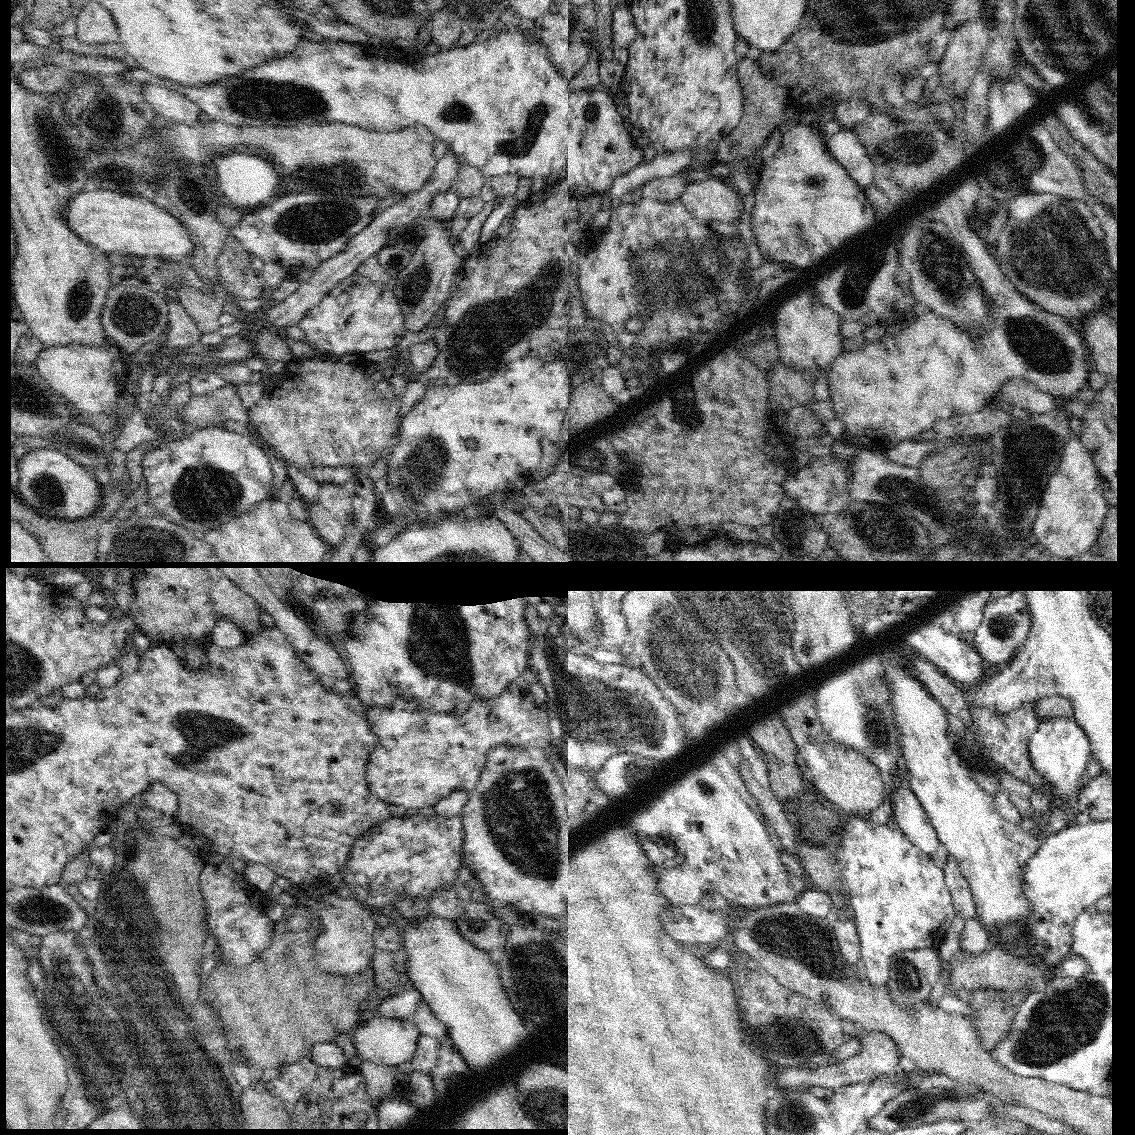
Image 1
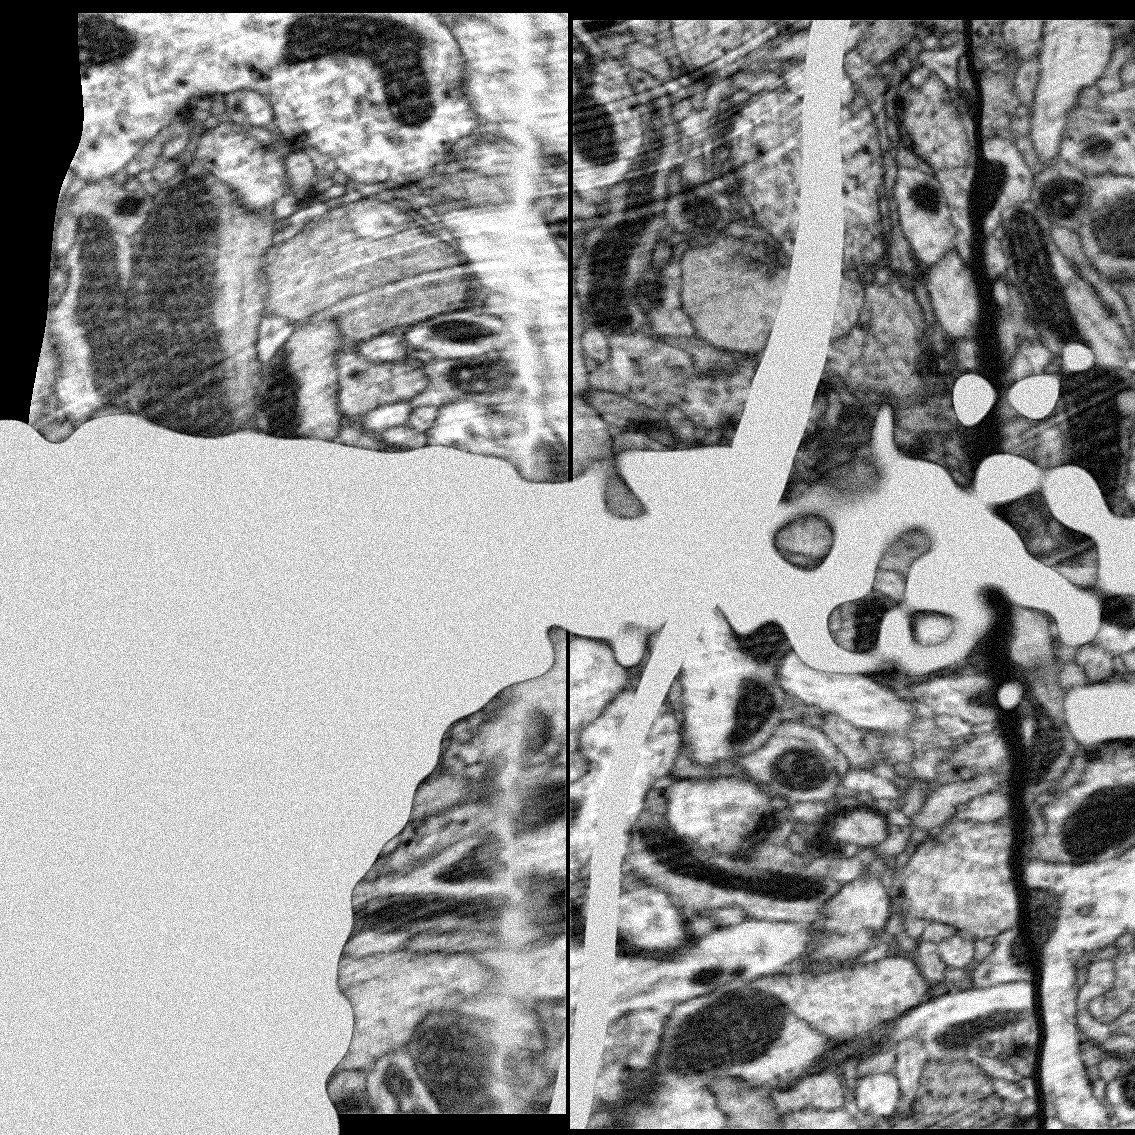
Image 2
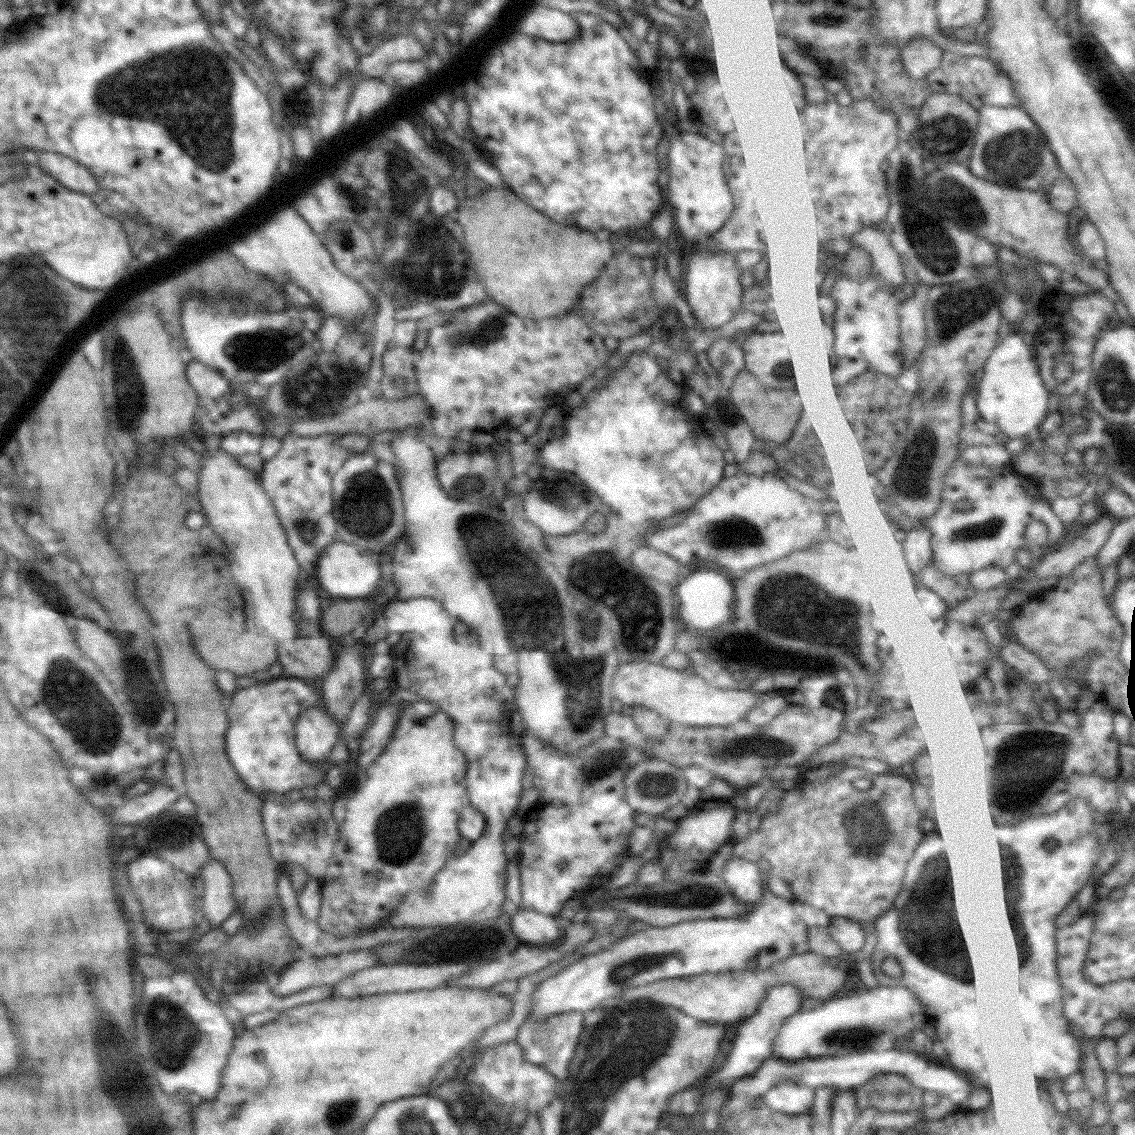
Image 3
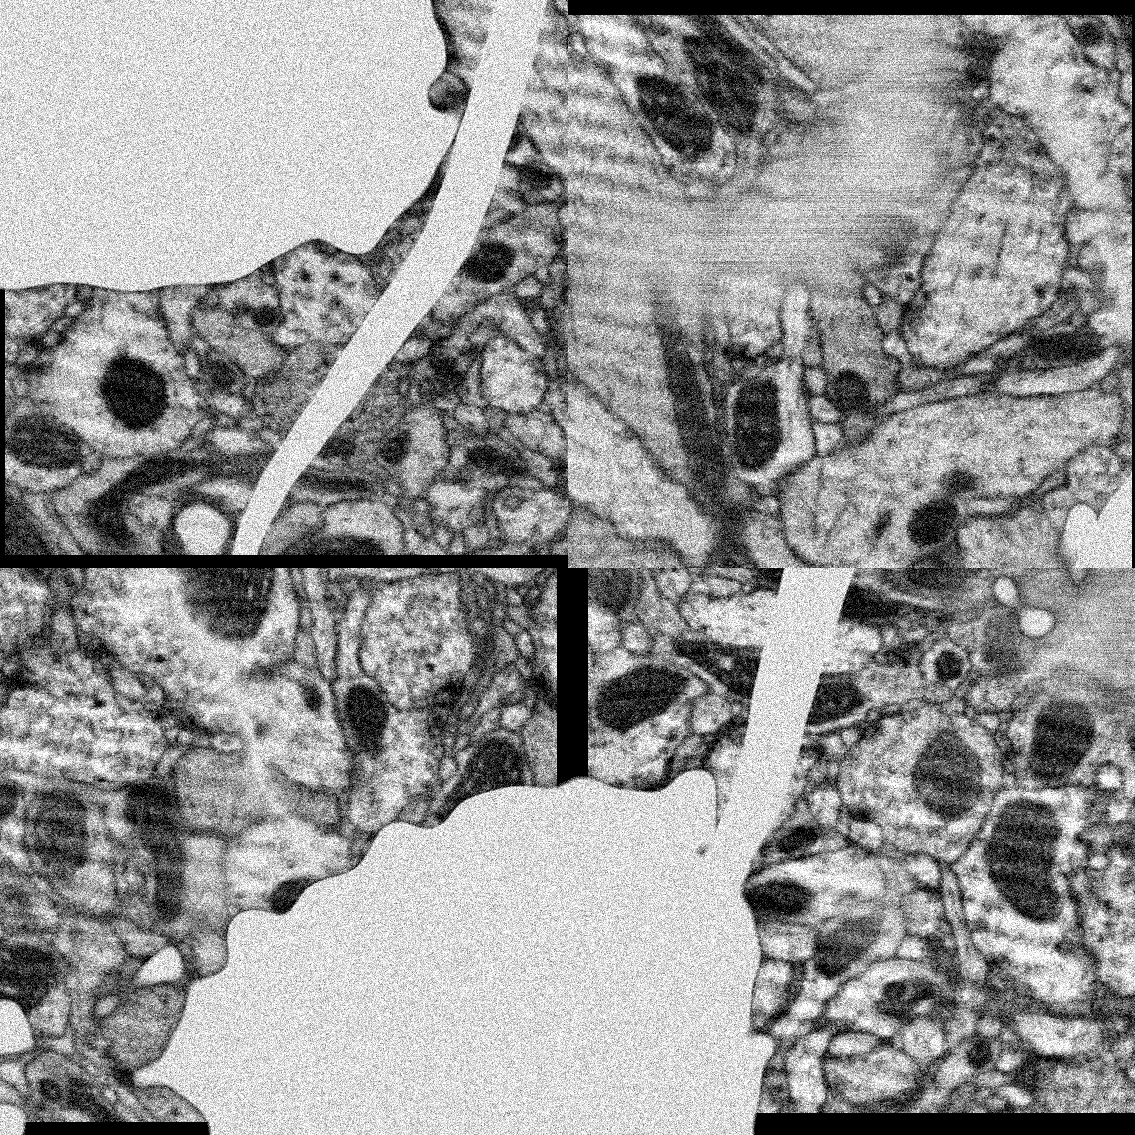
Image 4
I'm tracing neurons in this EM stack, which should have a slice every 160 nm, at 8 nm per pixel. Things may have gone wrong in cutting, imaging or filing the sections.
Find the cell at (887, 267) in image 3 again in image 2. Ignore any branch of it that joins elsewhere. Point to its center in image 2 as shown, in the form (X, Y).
(1029, 369)

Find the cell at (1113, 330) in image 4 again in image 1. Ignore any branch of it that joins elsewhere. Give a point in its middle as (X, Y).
(52, 484)

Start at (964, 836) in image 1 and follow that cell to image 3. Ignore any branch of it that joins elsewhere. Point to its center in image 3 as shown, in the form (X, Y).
(242, 514)

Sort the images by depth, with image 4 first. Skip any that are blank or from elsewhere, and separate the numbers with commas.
4, 3, 2, 1

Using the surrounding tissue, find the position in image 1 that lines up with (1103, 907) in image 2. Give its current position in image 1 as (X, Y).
(495, 442)

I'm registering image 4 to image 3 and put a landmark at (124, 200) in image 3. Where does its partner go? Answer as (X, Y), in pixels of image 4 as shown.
(160, 699)

